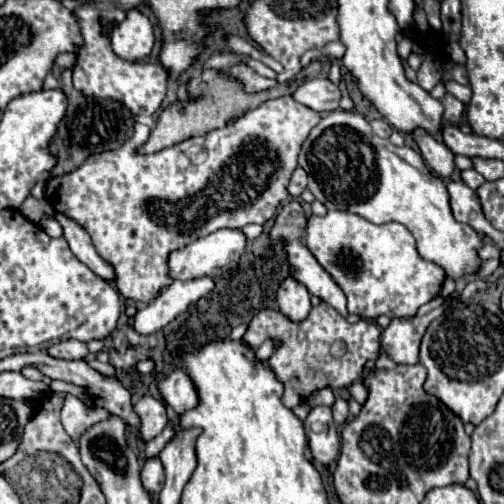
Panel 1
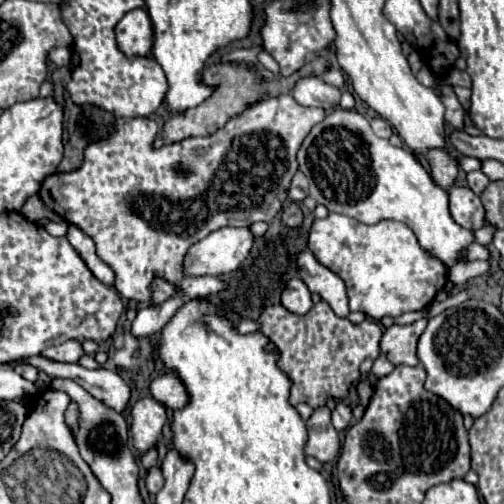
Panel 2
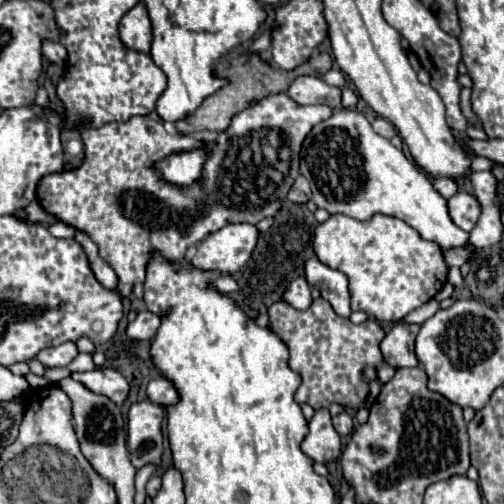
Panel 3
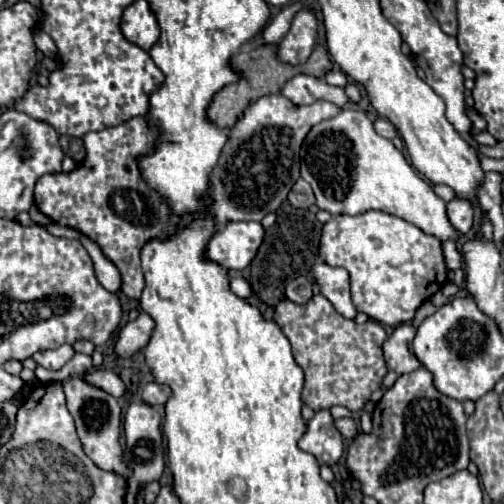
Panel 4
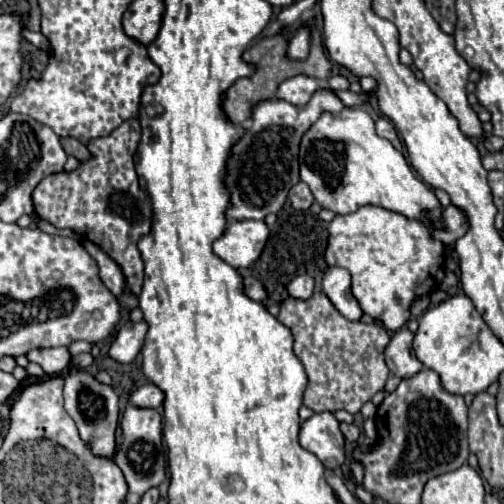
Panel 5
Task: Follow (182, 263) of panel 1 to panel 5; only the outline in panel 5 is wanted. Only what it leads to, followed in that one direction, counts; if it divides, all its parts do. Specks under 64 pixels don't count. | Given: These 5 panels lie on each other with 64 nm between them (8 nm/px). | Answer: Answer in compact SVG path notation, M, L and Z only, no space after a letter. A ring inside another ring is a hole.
M236 220L230 222L224 236L216 240L214 252L234 268L246 268L260 258L268 236L270 230L266 222Z

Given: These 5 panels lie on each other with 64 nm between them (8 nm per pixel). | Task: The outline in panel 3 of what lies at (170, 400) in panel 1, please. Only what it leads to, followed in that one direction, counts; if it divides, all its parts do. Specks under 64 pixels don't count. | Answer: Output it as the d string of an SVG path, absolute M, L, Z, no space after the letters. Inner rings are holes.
M164 378L152 380L146 388L146 396L150 402L160 404L160 406L176 404L176 388L172 388L172 384L168 384L168 380Z

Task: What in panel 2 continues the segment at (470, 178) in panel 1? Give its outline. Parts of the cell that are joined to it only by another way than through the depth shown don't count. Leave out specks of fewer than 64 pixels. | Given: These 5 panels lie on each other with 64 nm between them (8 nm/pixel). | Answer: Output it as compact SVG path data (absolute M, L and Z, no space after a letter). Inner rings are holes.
M476 170L476 172L470 172L468 176L466 176L466 180L468 180L468 186L470 186L470 190L474 192L474 194L482 194L484 190L486 190L486 186L490 184L490 178L482 172L482 170Z

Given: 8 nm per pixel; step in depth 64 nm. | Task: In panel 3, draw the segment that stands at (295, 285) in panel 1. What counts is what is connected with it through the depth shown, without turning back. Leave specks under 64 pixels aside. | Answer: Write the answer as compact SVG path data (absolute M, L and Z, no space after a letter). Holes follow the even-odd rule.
M296 278L288 284L286 292L284 292L284 300L294 306L296 310L304 310L312 304L312 296L310 296L310 286L306 282L306 278Z

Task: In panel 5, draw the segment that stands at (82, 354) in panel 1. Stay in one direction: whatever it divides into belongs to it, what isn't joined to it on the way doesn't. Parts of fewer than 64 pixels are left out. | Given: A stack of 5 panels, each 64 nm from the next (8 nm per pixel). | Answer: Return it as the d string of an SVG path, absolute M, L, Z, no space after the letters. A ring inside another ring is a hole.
M60 346L60 348L36 348L36 350L30 350L26 354L26 358L30 362L36 362L42 366L42 370L46 374L60 374L68 364L70 364L70 352L68 348Z

